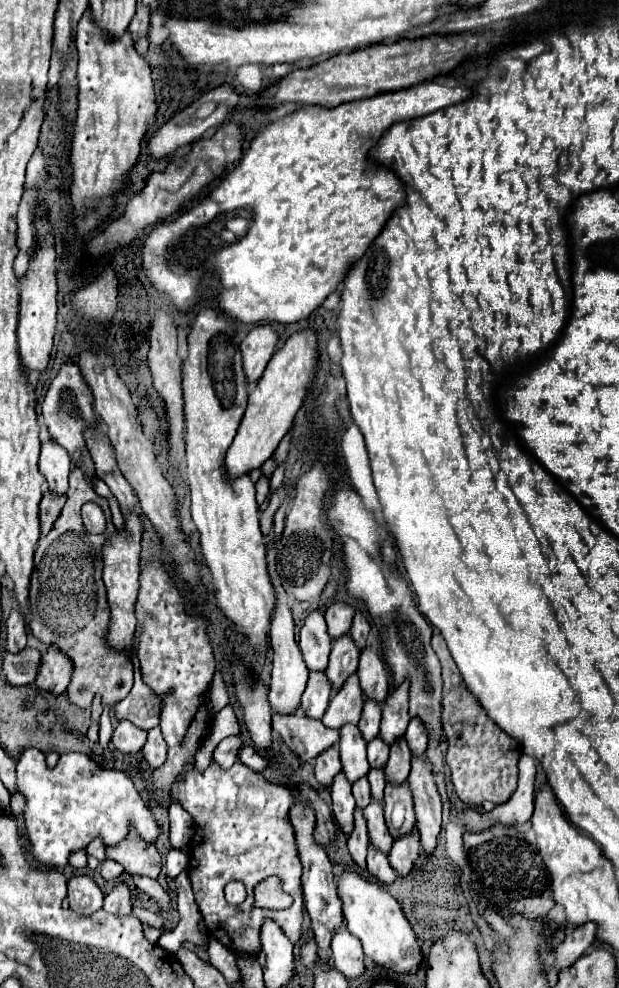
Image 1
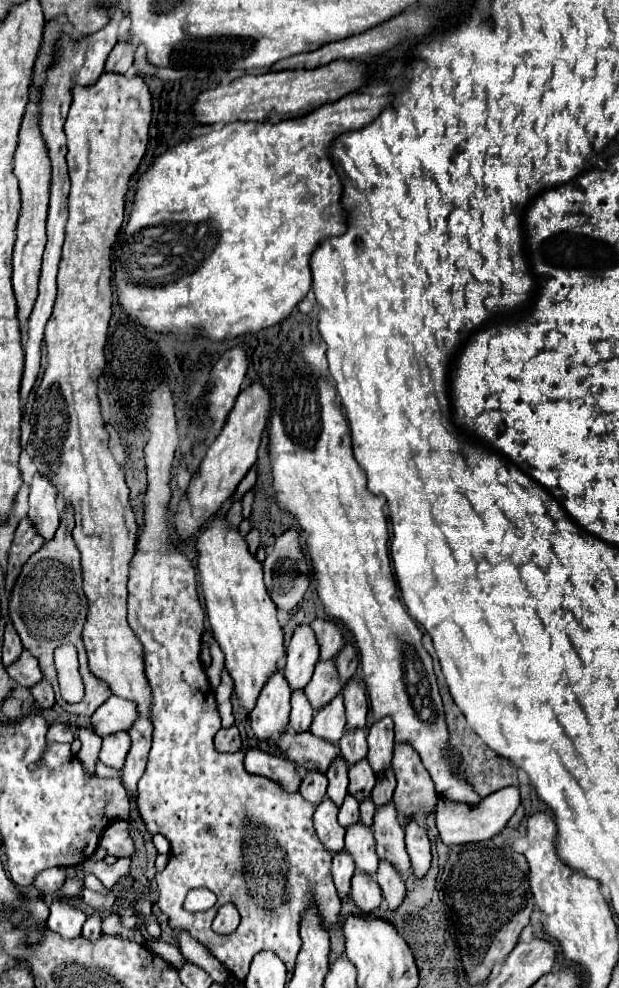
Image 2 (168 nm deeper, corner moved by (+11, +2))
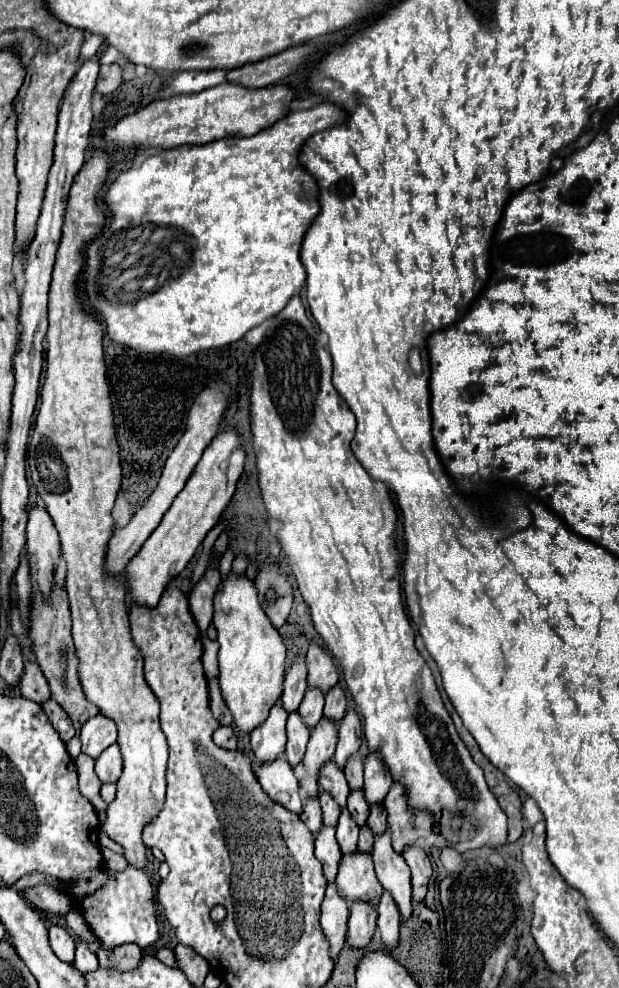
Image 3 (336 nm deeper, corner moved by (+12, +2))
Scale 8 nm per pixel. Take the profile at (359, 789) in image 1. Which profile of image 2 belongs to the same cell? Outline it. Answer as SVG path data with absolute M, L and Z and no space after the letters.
M347 793L345 801L343 801L341 809L339 809L339 823L343 827L347 827L347 825L357 823L357 821L359 821L359 801L351 793Z

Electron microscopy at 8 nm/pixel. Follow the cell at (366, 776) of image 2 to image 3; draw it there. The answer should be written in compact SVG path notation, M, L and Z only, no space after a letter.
M352 791L352 793L348 795L348 811L350 811L352 819L358 823L358 827L364 827L364 825L366 825L370 807L368 807L362 791Z

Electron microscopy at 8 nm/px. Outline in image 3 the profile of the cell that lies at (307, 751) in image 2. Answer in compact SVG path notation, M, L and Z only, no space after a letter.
M328 761L322 769L320 769L320 789L330 793L332 799L340 805L340 809L346 809L346 799L350 793L350 787L346 783L344 773L336 767L336 763Z

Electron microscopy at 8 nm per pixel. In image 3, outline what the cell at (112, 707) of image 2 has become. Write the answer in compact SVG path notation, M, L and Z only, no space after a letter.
M96 715L88 719L88 723L80 731L80 741L82 741L82 753L90 755L92 759L98 759L104 749L116 743L114 721L104 715Z

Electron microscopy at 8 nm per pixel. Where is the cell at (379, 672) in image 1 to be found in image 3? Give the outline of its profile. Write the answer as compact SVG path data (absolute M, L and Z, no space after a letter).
M348 711L344 719L338 723L338 747L334 753L334 763L344 769L346 759L358 753L362 737L362 723L356 711Z

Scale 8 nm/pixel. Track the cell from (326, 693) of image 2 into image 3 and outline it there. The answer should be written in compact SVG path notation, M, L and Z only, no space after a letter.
M316 687L306 689L298 713L302 715L302 721L306 723L308 729L312 729L322 719L322 709L324 709L324 693L318 691Z

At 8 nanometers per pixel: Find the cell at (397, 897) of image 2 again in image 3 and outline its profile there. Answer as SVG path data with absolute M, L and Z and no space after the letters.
M388 891L382 893L382 899L378 903L378 931L382 935L384 949L392 951L398 947L398 935L400 935L400 915L394 899L388 895Z

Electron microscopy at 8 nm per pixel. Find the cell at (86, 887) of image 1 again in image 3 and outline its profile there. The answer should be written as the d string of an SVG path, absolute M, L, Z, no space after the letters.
M58 925L50 927L50 947L58 955L58 959L62 959L64 963L74 963L76 941L66 927L58 927Z

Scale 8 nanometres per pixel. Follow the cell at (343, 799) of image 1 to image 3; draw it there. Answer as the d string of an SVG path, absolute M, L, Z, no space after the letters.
M322 827L316 835L316 857L322 863L328 883L334 883L336 873L338 873L338 859L342 859L334 833L336 831L332 827Z

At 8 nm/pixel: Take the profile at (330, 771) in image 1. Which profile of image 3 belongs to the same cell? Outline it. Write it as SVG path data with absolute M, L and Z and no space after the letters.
M316 797L306 799L306 807L302 813L302 819L306 827L310 827L310 833L316 835L318 829L322 829L322 811L320 811L320 801Z

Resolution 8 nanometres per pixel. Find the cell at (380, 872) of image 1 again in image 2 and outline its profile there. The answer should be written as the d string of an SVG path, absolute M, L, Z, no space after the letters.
M355 871L351 879L351 897L363 915L371 913L381 903L379 883L371 875L363 875L361 871Z

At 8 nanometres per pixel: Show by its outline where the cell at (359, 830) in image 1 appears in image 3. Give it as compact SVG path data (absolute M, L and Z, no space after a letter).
M330 883L328 889L326 889L326 897L324 897L324 901L322 901L320 927L322 927L322 931L324 931L324 935L326 935L328 943L330 943L330 957L334 959L334 963L336 963L336 959L338 959L342 947L344 947L344 941L346 941L346 923L348 923L348 913L350 913L348 907L350 907L348 901L344 901L344 899L338 895L334 883Z

